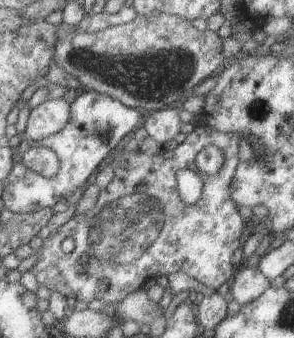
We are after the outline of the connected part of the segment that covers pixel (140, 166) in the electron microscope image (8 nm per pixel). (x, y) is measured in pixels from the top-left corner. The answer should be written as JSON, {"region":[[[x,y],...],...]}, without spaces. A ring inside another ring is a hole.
{"region":[[[202,124],[201,126],[195,127],[195,129],[188,134],[187,138],[178,145],[178,148],[162,148],[160,153],[151,156],[148,156],[146,152],[139,151],[139,148],[137,151],[125,153],[125,166],[120,166],[114,170],[113,179],[107,184],[107,187],[104,187],[100,190],[100,195],[95,205],[83,213],[73,215],[61,227],[53,230],[52,233],[43,241],[37,241],[32,246],[31,251],[34,254],[37,253],[39,259],[36,261],[35,265],[30,268],[30,272],[34,274],[38,284],[40,286],[47,287],[52,291],[52,293],[54,293],[54,291],[57,291],[56,294],[62,293],[65,297],[70,296],[70,294],[73,292],[75,294],[76,300],[85,301],[86,303],[92,302],[92,300],[96,299],[104,300],[106,303],[119,303],[120,301],[123,301],[129,294],[139,291],[142,286],[144,286],[144,282],[153,282],[154,279],[160,278],[160,276],[168,276],[168,274],[172,274],[172,272],[178,272],[178,270],[186,272],[188,276],[196,279],[206,286],[214,288],[215,290],[218,290],[222,284],[226,284],[227,282],[231,281],[230,278],[235,276],[234,270],[236,268],[236,264],[232,264],[232,256],[234,256],[234,252],[236,252],[236,250],[242,246],[242,234],[244,234],[244,226],[247,221],[245,218],[242,218],[242,214],[240,214],[240,208],[238,208],[238,205],[236,205],[236,202],[234,202],[234,200],[232,200],[232,196],[230,196],[230,186],[232,186],[232,180],[234,180],[234,176],[236,176],[236,168],[238,168],[238,164],[240,164],[241,138],[244,137],[242,137],[240,133],[220,132],[211,129],[208,125]],[[208,147],[222,149],[222,152],[225,156],[225,161],[222,165],[221,171],[216,176],[210,176],[209,174],[202,172],[197,167],[198,153],[202,149],[206,149]],[[182,168],[192,168],[204,179],[205,185],[203,188],[203,195],[202,198],[196,202],[196,204],[186,204],[182,198],[181,192],[179,191],[177,174]]]}

